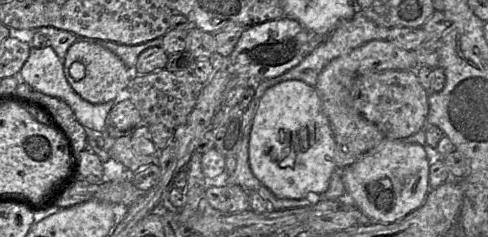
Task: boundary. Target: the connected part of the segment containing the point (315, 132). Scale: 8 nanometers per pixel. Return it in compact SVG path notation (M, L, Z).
M287 80L265 91L252 124L249 165L254 176L279 198L318 198L328 189L337 168L336 143L315 88Z

